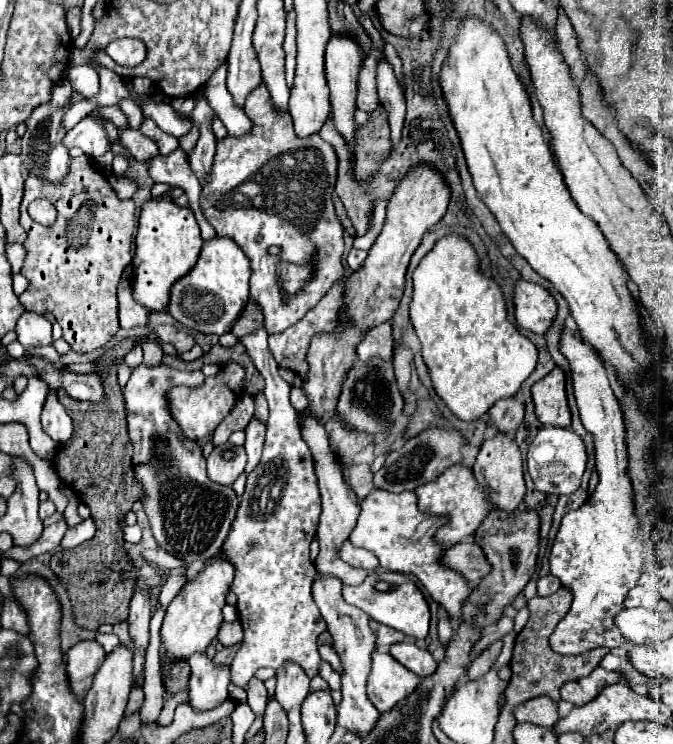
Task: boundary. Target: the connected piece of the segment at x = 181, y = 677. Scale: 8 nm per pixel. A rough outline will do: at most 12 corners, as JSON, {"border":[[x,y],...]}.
{"border":[[168,664],[162,674],[170,678],[166,692],[172,696],[188,686],[190,666]]}

